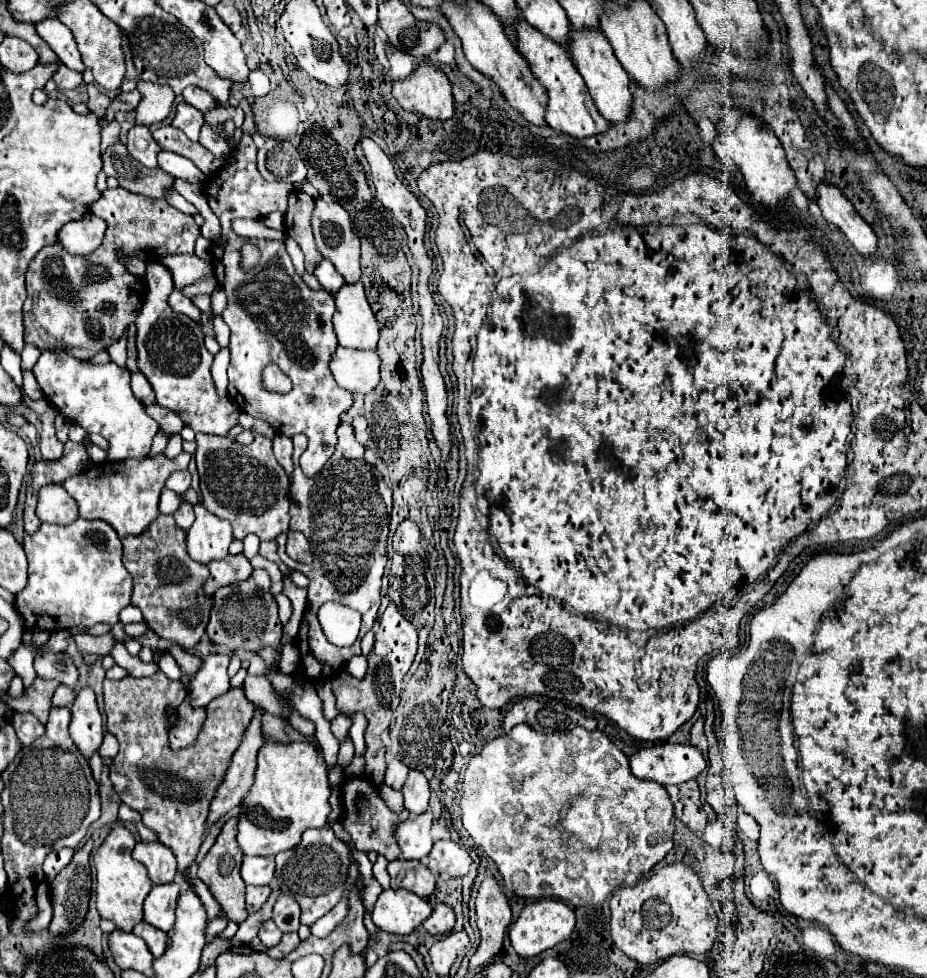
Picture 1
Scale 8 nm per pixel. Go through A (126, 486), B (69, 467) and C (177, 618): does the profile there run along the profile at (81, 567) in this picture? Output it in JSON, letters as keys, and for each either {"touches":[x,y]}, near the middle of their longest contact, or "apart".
{"A":{"touches":[105,522]},"B":{"touches":[35,531]},"C":{"touches":[127,570]}}

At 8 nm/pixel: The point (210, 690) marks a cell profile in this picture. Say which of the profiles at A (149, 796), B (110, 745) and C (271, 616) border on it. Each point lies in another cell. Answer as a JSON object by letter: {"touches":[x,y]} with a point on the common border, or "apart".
{"A":{"touches":[217,697]},"B":"apart","C":{"touches":[225,649]}}

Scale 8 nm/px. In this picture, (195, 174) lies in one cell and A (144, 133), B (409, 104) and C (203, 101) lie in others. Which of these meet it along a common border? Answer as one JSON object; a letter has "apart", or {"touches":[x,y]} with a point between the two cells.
{"A":{"touches":[156,159]},"B":"apart","C":"apart"}

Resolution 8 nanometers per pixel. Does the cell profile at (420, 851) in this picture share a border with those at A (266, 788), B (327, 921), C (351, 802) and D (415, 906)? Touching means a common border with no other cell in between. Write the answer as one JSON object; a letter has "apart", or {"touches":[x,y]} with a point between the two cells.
{"A":"apart","B":"apart","C":{"touches":[396,836]},"D":"apart"}

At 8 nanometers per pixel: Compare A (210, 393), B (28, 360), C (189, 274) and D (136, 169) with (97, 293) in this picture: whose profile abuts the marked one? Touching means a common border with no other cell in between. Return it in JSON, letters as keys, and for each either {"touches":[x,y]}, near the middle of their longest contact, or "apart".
{"A":{"touches":[144,300]},"B":{"touches":[34,345]},"C":{"touches":[177,253]},"D":{"touches":[139,193]}}

